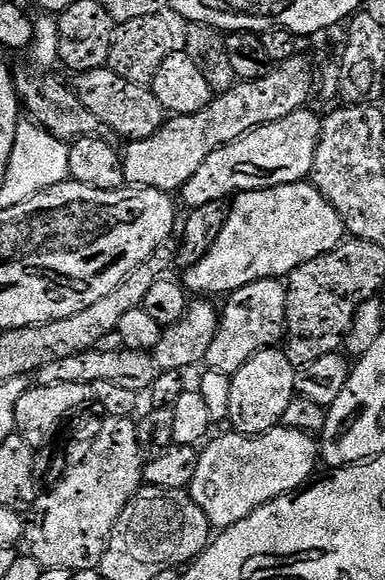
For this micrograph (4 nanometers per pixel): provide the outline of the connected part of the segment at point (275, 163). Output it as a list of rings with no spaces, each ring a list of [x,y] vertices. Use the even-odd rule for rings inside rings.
[[[308,107],[300,108],[297,112],[287,114],[287,118],[279,118],[279,122],[271,122],[267,126],[259,126],[247,134],[243,134],[235,142],[215,150],[195,174],[186,182],[179,193],[179,200],[182,205],[186,204],[186,209],[192,210],[199,206],[204,206],[216,200],[228,201],[240,192],[254,192],[264,188],[274,188],[284,184],[300,184],[308,181],[313,175],[315,166],[315,154],[319,150],[321,141],[321,122],[322,117],[316,116],[315,113],[309,112]]]

